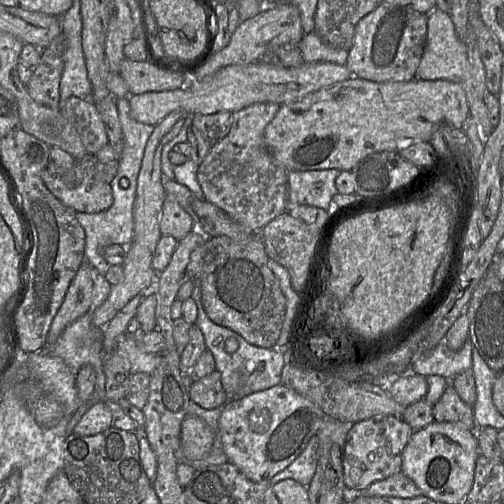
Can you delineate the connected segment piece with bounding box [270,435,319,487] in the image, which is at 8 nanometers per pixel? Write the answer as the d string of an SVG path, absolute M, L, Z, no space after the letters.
M313 436L304 451L283 471L275 474L270 482L274 485L285 479L293 479L308 487L317 469L319 441Z

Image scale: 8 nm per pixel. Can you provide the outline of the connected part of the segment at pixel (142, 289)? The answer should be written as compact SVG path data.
M182 109L171 112L154 127L154 131L148 139L137 179L136 194L133 204L133 239L127 246L127 254L123 263L123 280L119 284L111 286L111 292L107 300L101 306L91 311L92 322L98 328L104 328L128 301L136 295L150 291L150 284L155 278L155 273L157 273L152 267L152 258L157 243L161 238L159 223L163 202L166 196L162 185L162 149L179 134L185 121L190 116L192 116L190 113Z

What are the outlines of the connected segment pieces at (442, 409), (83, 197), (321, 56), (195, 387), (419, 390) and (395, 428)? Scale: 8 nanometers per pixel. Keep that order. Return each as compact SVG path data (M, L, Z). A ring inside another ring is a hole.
M451 383L433 405L433 416L437 422L460 422L472 431L478 430L472 406L460 398Z
M94 154L74 160L70 170L58 168L50 159L42 172L42 181L46 188L64 205L76 212L99 213L106 211L113 203L111 181L119 168L119 161L101 163Z
M315 32L303 36L299 49L303 63L330 62L346 65L349 54L347 50L326 45Z
M217 370L195 382L189 376L185 377L183 375L183 383L188 389L190 400L204 409L220 408L227 403L221 374Z
M403 373L394 377L385 387L397 403L407 407L423 399L427 394L427 376Z
M382 415L354 423L344 445L344 481L349 489L365 490L373 482L388 478L402 470L402 453L414 430L400 416ZM357 466L363 470L358 480L350 476L350 469Z

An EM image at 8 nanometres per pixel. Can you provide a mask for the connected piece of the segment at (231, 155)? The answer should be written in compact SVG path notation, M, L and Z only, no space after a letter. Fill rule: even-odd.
M256 103L232 114L229 133L211 146L198 167L197 180L204 199L224 210L245 230L262 231L275 217L286 211L288 171L272 158L265 142L265 129L280 105Z

